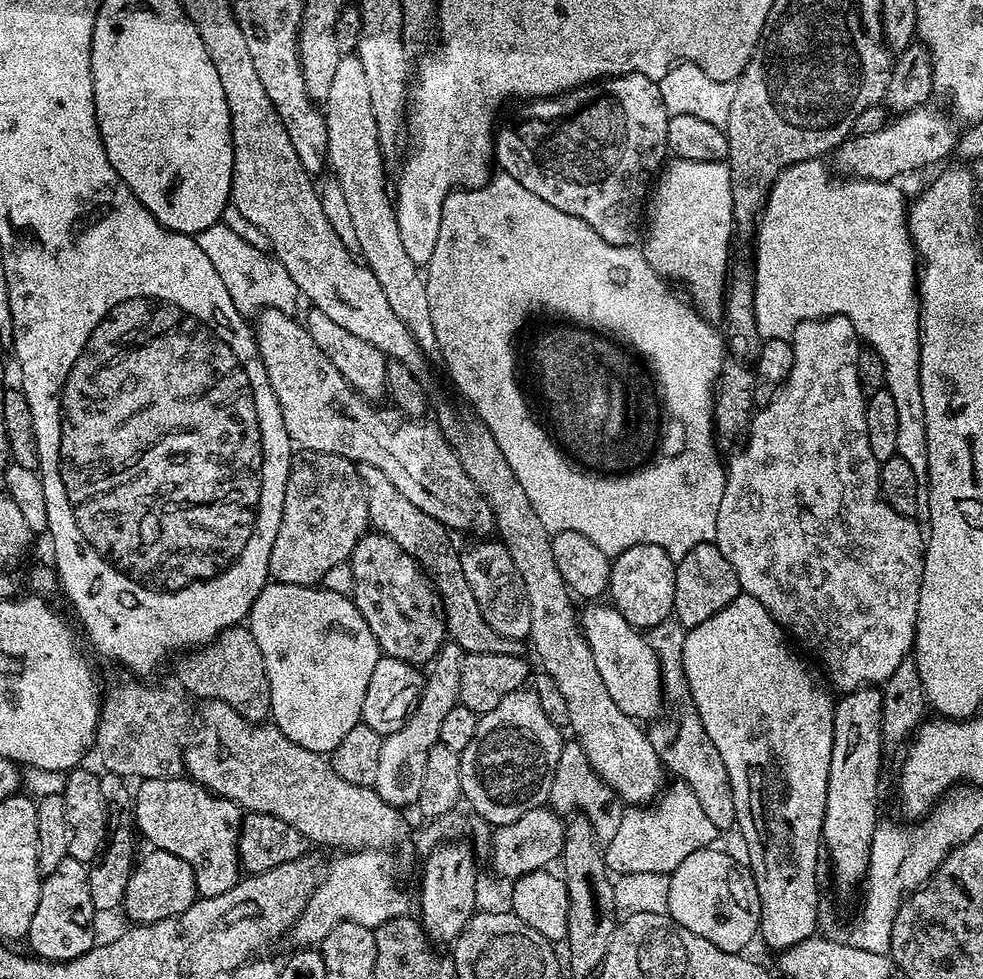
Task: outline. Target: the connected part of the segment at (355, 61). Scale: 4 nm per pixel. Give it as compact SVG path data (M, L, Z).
M355 54L341 55L334 82L330 85L330 94L322 102L326 134L328 135L328 164L331 175L341 187L346 198L347 209L350 210L354 222L355 235L358 238L359 255L363 263L378 278L386 298L390 301L390 310L402 318L406 330L418 342L425 354L439 353L440 347L434 338L434 322L430 322L430 298L426 294L426 276L419 265L416 265L406 254L406 246L402 246L402 234L398 234L398 222L393 199L390 197L390 184L384 181L386 165L384 155L380 152L378 128L374 126L374 110L370 107L370 89L362 62Z

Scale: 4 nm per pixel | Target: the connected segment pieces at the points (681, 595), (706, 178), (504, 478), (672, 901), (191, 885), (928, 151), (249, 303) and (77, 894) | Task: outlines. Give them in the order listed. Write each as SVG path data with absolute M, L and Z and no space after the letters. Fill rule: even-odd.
M715 542L694 546L694 550L687 552L681 560L675 561L675 566L676 577L674 578L672 616L685 630L706 622L706 618L714 618L714 614L718 614L718 610L730 606L730 602L734 602L734 598L741 595L738 574L734 570L734 566L730 566L730 562L726 562L726 554L722 554L722 550L718 550Z
M673 159L671 163L655 177L646 201L646 235L642 240L642 251L654 271L673 285L681 284L688 291L687 299L705 320L716 322L724 315L724 294L730 271L728 251L734 245L732 175L727 163L718 160L694 162Z
M440 404L434 420L449 446L456 451L458 462L462 462L462 470L470 482L474 482L476 489L488 499L495 531L500 531L504 548L514 566L518 566L518 574L522 574L526 598L530 602L528 642L541 662L541 669L552 677L561 691L566 703L568 728L576 735L573 736L575 743L582 746L592 769L604 784L612 787L625 805L647 805L648 796L657 797L665 787L664 763L658 754L654 754L647 731L633 717L622 714L622 710L614 706L614 698L610 698L610 690L606 690L606 682L602 682L602 674L598 674L598 666L594 666L594 654L579 628L578 608L576 610L572 605L574 597L554 562L553 533L542 526L542 518L534 514L534 506L530 506L526 492L518 478L514 478L514 470L510 470L502 450L498 450L494 434L490 434L488 427L479 419L468 416L460 420L450 405Z
M709 846L694 850L682 866L669 875L669 902L667 915L674 922L686 926L690 934L714 942L718 950L745 951L744 947L757 939L760 930L760 895L752 872L728 852Z
M157 848L148 850L135 861L131 874L126 882L126 892L122 903L122 912L132 919L133 925L153 924L162 918L174 918L182 914L182 910L190 910L196 899L196 879L190 865L170 854L166 850Z
M921 106L912 112L897 115L884 128L865 136L851 135L836 148L835 171L844 178L858 180L895 181L903 172L936 164L955 149L958 128L955 128L938 109ZM896 120L896 121L894 121ZM840 171L840 172L839 172Z
M221 222L202 230L197 236L198 246L206 253L206 258L218 270L218 278L230 290L230 298L234 306L246 318L259 313L261 308L277 308L289 314L295 313L298 293L290 274L278 262L276 257L269 254L263 247L255 248L248 240L243 240L227 222Z
M69 856L58 862L54 874L43 877L38 894L38 910L30 918L30 930L26 937L31 951L42 960L73 960L89 952L94 946L92 940L92 916L97 915L90 898L88 881L89 865Z

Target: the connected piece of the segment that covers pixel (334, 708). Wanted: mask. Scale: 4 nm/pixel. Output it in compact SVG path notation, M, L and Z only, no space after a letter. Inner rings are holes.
M269 582L258 594L258 598L254 598L252 609L249 610L246 617L246 626L254 634L254 642L258 642L258 650L262 650L264 676L270 682L271 723L275 724L278 730L282 730L282 734L286 734L286 738L290 738L290 742L294 742L311 752L332 753L338 746L338 742L342 742L342 738L346 738L346 734L350 734L350 730L354 730L354 726L361 723L360 699L364 696L364 687L368 681L369 669L367 667L352 668L352 616L354 618L351 595L335 592L323 586Z

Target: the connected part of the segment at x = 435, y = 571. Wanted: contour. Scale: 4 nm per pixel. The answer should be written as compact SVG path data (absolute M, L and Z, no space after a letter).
M365 464L359 465L359 469L371 527L377 533L388 536L423 572L438 597L447 637L467 655L488 653L519 655L522 650L521 645L517 641L504 639L496 634L482 618L482 610L478 610L478 602L474 602L472 591L460 565L460 552L452 545L453 537L449 529L434 518L430 518L430 514L422 514L422 510L414 506L414 502L409 502L402 494L398 494L398 486L394 486L394 482L390 482L390 478L382 474L382 470Z

